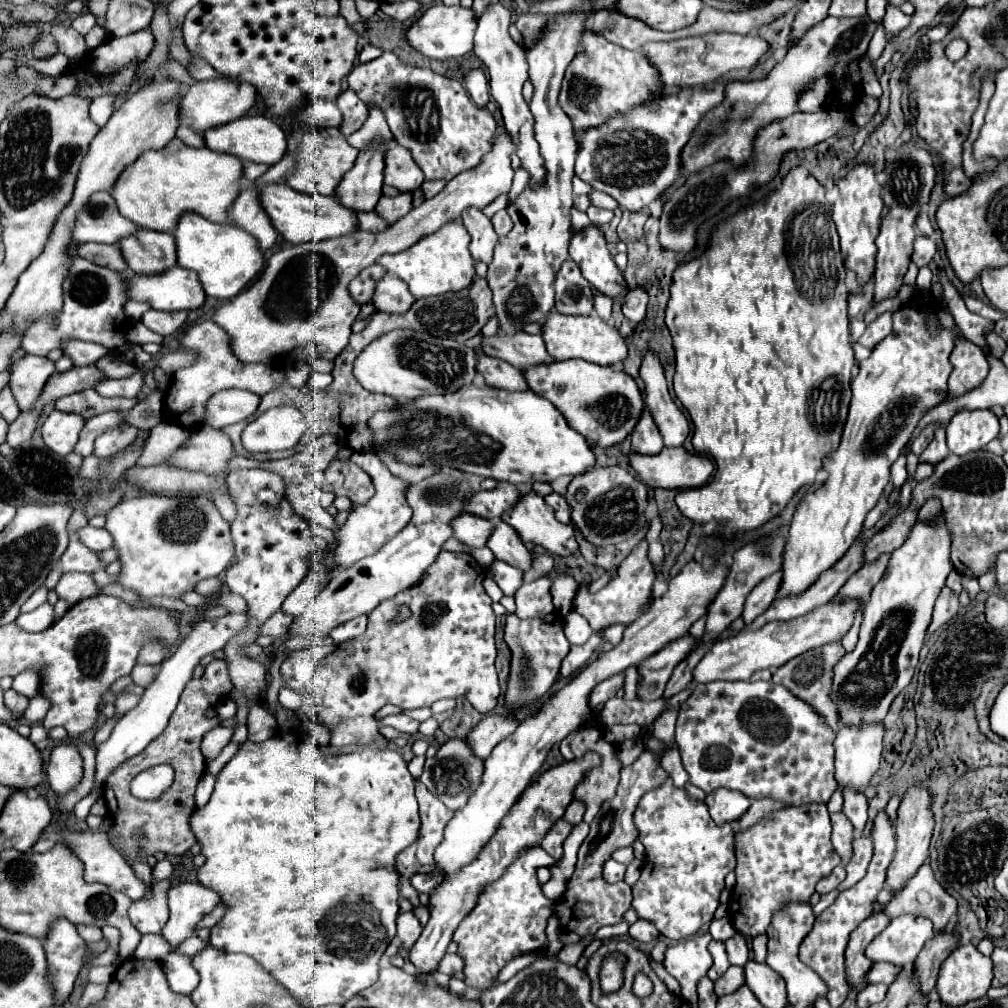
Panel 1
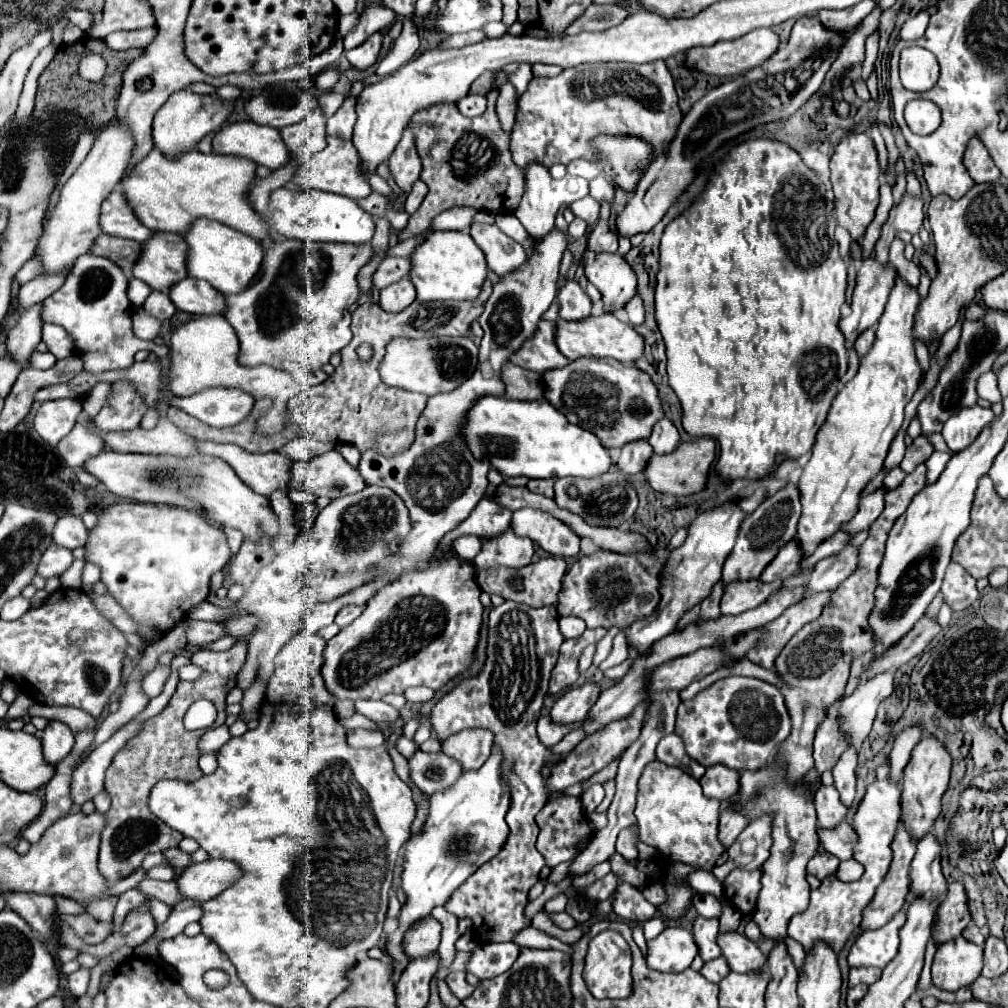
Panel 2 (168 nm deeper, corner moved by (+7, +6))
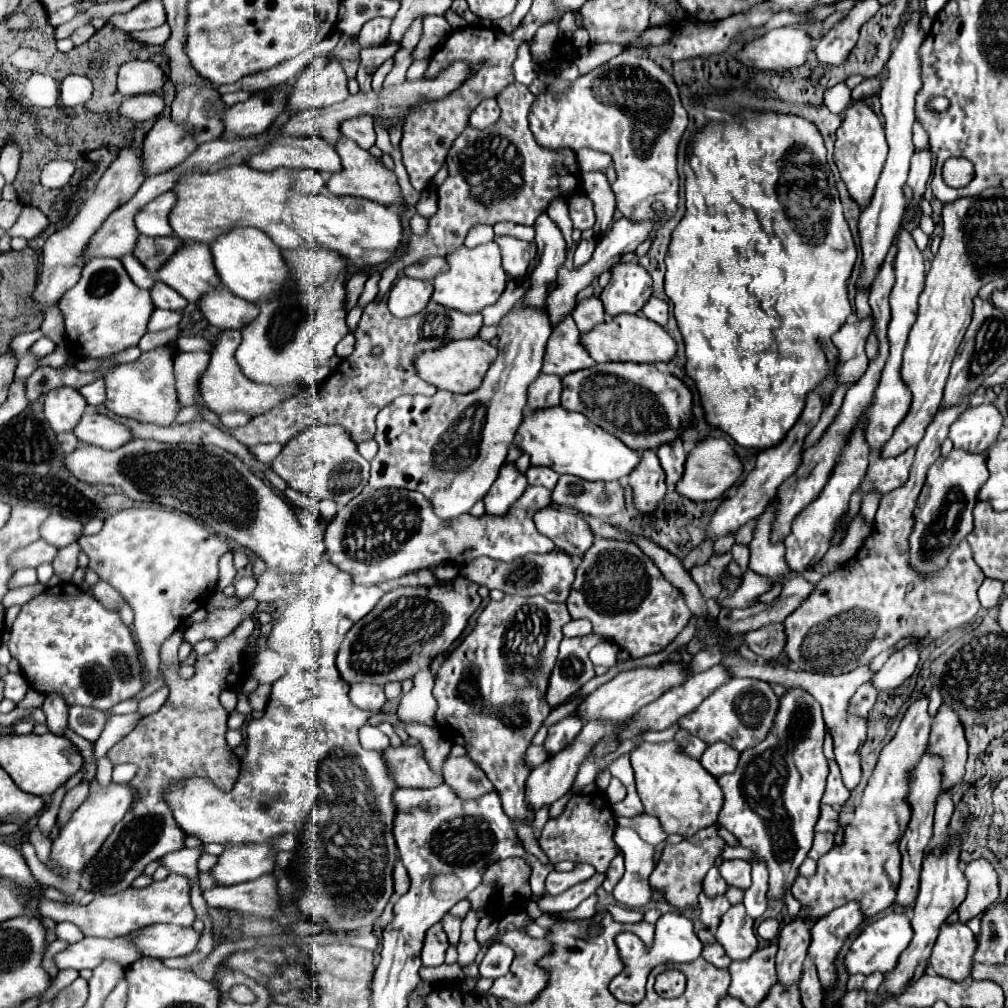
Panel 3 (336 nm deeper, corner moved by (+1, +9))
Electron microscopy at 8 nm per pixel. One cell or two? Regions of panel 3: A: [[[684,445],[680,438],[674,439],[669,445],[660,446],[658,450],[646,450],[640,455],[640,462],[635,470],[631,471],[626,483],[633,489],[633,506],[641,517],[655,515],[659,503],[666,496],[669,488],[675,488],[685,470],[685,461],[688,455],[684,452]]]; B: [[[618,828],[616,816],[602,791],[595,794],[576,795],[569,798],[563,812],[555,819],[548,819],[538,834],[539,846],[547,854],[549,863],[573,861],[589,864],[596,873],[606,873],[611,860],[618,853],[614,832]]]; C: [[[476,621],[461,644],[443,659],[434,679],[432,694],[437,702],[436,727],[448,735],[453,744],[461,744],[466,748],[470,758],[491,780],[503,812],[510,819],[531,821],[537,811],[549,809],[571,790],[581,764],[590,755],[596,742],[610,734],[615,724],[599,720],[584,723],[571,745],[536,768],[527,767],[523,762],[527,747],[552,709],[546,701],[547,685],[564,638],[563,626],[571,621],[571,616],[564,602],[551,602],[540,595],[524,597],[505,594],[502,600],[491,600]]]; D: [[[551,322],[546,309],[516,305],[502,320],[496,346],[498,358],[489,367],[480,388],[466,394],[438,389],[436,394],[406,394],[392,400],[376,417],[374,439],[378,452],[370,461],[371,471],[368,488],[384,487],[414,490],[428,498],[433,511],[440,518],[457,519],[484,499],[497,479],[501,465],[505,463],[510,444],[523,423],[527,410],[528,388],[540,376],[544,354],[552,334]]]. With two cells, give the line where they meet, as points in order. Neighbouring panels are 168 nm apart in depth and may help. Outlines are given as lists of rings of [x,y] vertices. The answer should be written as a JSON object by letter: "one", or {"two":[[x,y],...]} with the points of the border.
{"A":{"two":[[656,451],[656,457],[663,470],[665,484],[668,488]]},"B":"one","C":{"two":[[531,769],[524,784],[524,801],[534,814]]},"D":"one"}

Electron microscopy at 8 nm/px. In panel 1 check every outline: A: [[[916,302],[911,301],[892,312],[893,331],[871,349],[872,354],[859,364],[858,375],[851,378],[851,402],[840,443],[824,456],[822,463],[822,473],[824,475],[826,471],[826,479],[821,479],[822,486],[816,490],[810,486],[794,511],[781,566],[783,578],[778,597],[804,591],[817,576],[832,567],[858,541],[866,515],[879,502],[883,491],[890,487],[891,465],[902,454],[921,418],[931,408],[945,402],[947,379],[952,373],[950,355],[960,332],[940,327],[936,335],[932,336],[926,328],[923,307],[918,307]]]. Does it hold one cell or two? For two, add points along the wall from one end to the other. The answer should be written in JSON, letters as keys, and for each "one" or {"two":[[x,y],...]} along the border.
{"A":"one"}

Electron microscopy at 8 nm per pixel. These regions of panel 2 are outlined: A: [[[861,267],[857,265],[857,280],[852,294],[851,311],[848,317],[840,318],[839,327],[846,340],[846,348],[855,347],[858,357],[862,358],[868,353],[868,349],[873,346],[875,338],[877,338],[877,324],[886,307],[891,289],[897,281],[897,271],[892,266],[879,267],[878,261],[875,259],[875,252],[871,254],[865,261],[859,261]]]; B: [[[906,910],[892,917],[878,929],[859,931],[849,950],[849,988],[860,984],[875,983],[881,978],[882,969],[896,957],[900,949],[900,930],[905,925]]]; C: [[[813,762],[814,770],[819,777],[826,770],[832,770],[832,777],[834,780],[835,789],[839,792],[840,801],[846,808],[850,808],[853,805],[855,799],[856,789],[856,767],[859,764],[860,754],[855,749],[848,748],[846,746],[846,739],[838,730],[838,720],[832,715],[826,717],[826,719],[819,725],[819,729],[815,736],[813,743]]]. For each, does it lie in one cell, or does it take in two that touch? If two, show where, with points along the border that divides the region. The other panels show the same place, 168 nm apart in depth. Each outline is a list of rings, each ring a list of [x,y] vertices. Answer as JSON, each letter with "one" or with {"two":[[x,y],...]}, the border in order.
{"A":{"two":[[876,327],[866,328],[854,340],[854,345]]},"B":{"two":[[851,968],[879,967],[881,969]]},"C":{"two":[[848,748],[838,757],[832,770]]}}

